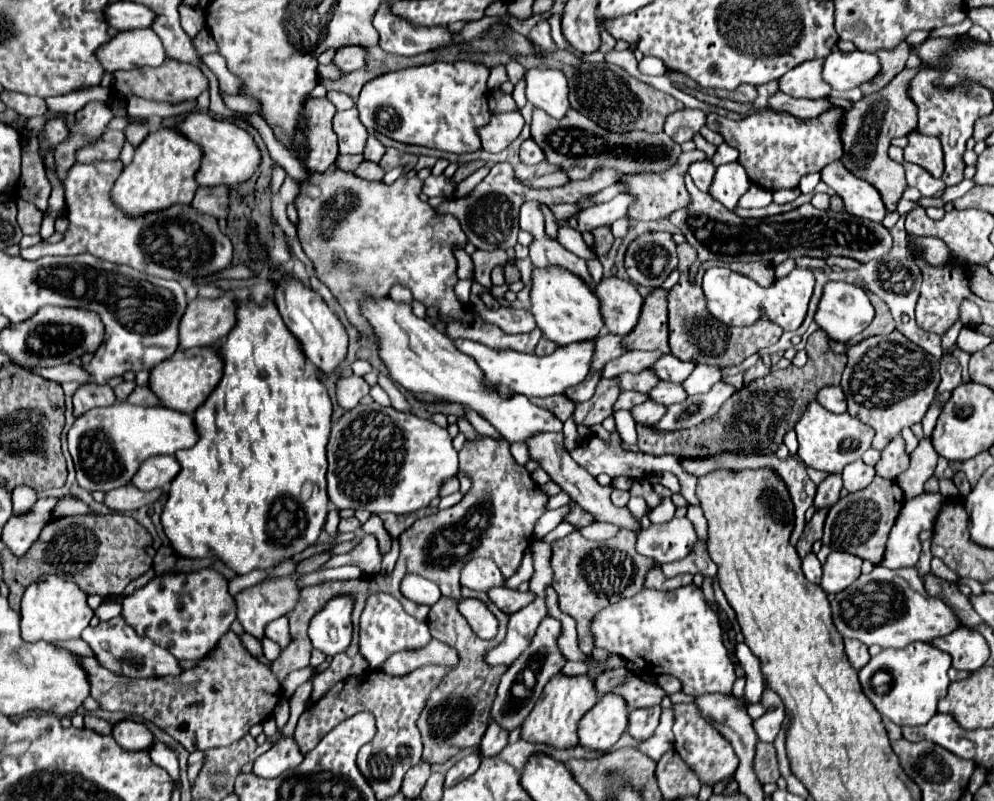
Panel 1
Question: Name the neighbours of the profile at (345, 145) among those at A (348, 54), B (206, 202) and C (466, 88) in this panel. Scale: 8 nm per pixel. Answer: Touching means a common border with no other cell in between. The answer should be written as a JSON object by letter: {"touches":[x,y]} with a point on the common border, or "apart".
{"A":"apart","B":"apart","C":{"touches":[361,120]}}

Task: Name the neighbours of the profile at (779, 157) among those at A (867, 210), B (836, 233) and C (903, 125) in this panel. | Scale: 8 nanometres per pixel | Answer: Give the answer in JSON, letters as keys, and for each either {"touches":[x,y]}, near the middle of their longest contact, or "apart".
{"A":{"touches":[828,163]},"B":"apart","C":{"touches":[839,135]}}

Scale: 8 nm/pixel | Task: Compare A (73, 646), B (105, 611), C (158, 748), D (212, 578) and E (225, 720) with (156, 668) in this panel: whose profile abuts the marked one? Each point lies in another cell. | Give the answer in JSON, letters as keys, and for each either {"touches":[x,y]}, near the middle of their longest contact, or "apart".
{"A":{"touches":[87,645]},"B":{"touches":[111,618]},"C":"apart","D":{"touches":[150,638]},"E":{"touches":[130,677]}}

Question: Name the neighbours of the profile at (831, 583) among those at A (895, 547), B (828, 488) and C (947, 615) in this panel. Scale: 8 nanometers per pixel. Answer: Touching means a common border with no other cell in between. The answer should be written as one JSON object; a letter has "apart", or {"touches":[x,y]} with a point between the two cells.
{"A":"apart","B":"apart","C":{"touches":[848,585]}}

